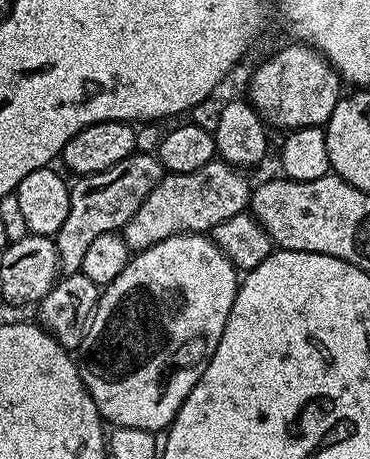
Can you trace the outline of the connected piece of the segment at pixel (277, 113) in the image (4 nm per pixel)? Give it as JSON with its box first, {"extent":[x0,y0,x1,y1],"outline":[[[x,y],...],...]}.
{"extent":[247,44,343,131],"outline":[[[292,44],[283,46],[254,71],[249,81],[247,100],[262,121],[270,126],[278,125],[281,131],[324,127],[329,124],[331,111],[335,111],[343,96],[341,74],[312,45]]]}

